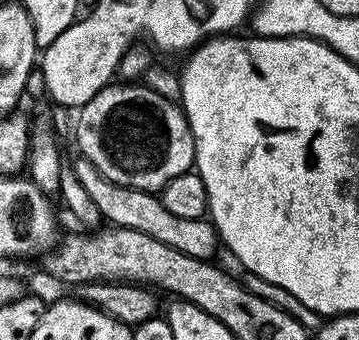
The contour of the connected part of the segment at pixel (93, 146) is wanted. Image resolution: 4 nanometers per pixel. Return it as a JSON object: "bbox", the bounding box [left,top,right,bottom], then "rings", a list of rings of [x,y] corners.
{"bbox":[77,81,195,192],"rings":[[[113,81],[79,109],[77,147],[80,158],[91,161],[107,181],[140,191],[160,192],[179,173],[194,170],[195,145],[185,112],[176,102],[155,93],[141,81]]]}

